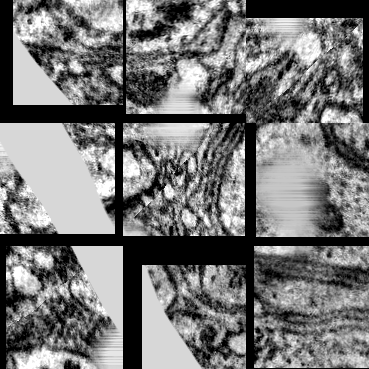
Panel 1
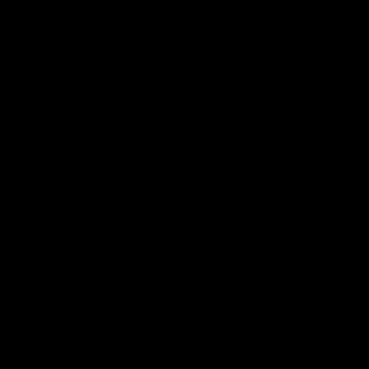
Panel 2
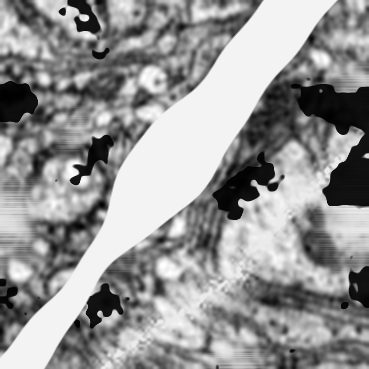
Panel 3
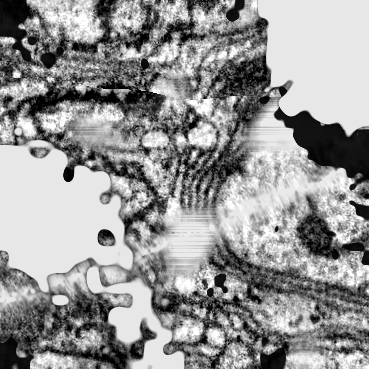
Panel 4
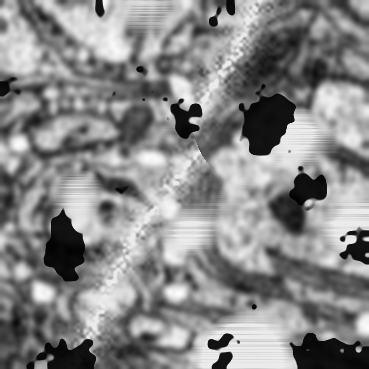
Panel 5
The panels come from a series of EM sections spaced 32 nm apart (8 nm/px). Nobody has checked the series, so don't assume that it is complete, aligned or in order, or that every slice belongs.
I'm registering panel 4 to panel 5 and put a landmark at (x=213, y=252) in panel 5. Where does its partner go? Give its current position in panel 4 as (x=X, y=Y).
(x=225, y=243)

